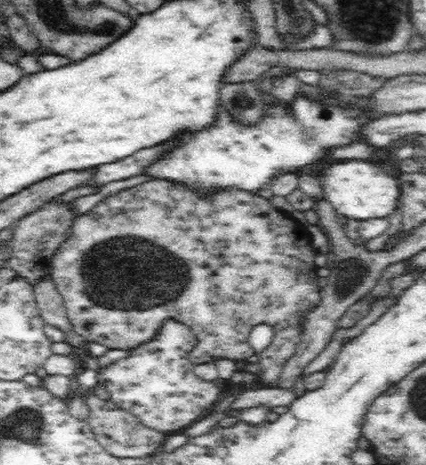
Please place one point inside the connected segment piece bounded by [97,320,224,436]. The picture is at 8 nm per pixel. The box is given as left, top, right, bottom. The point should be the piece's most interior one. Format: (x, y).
(150, 383)

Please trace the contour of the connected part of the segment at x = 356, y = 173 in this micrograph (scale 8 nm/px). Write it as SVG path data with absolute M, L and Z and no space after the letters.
M348 160L326 168L322 176L322 188L326 200L336 208L336 212L348 219L365 221L371 218L384 218L400 207L399 182L388 176L388 172L378 164L362 160Z

